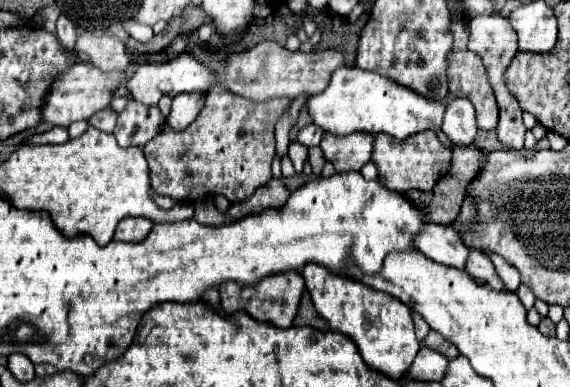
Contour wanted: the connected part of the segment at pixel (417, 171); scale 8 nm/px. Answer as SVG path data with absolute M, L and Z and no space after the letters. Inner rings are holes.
M432 130L412 134L410 138L404 138L404 140L396 140L386 134L376 134L374 148L372 148L372 162L378 168L378 178L382 178L382 184L388 190L432 192L436 182L442 176L446 176L450 170L452 146L442 144Z

